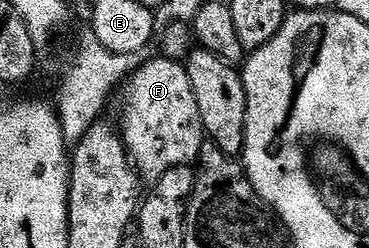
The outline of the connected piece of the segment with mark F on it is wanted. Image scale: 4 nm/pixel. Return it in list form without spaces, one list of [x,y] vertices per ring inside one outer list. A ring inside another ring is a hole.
[[[158,55],[155,61],[143,60],[129,74],[125,89],[126,114],[122,117],[120,136],[141,180],[153,183],[159,181],[164,171],[172,171],[172,167],[194,165],[202,156],[204,130],[185,64],[165,55]]]

